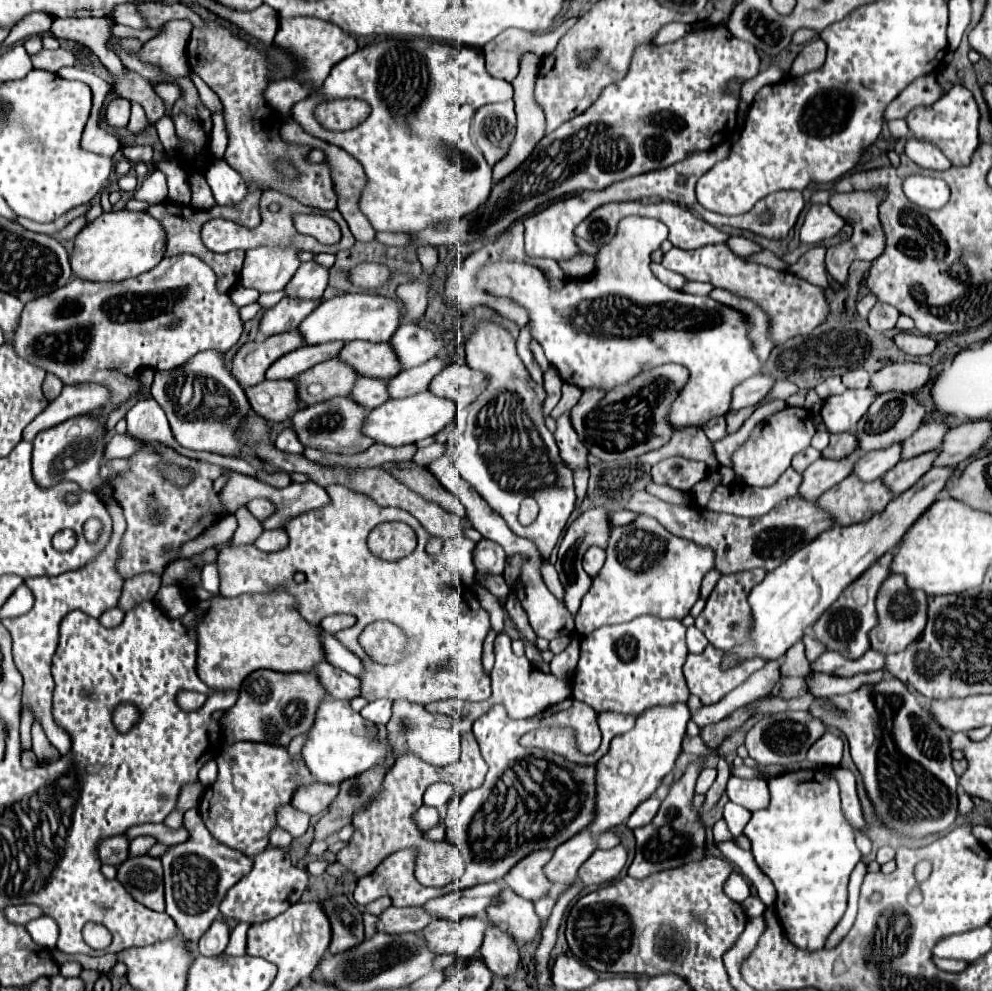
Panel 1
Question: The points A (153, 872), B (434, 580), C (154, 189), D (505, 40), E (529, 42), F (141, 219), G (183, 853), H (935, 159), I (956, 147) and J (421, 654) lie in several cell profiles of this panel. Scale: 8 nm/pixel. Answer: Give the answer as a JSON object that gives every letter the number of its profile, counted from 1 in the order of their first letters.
{"A":1,"B":2,"C":3,"D":4,"E":4,"F":5,"G":6,"H":7,"I":8,"J":2}

